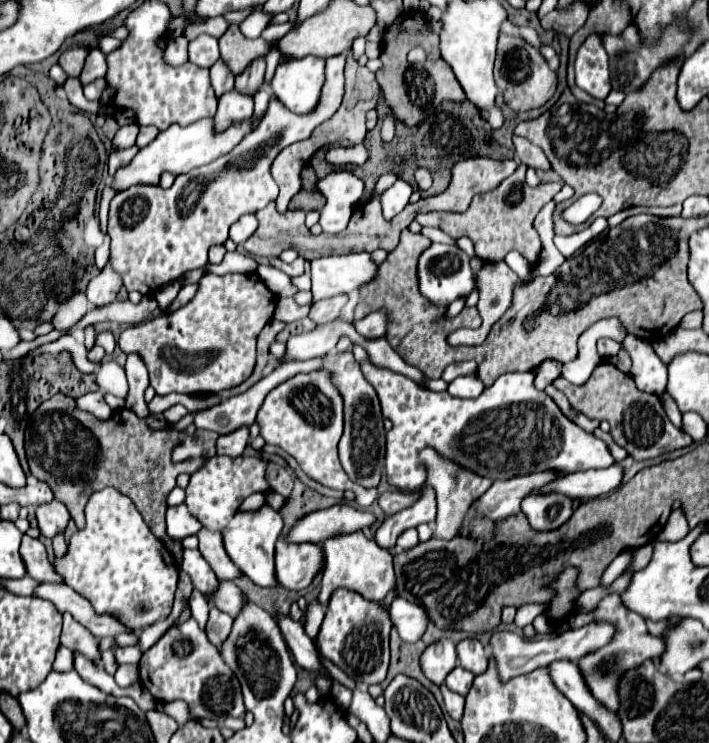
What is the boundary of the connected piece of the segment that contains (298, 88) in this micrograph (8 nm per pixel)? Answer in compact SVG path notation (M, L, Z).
M305 56L277 66L271 88L291 112L307 114L319 106L323 80L325 60Z

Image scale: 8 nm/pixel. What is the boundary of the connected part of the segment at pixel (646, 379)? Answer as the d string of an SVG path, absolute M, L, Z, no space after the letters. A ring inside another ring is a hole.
M628 334L622 346L628 352L632 367L630 375L641 392L661 396L667 388L667 366L655 354L651 343Z

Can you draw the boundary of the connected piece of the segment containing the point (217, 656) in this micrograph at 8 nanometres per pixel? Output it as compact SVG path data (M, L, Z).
M191 618L181 626L169 628L161 640L151 646L139 662L139 678L151 696L159 702L185 700L195 718L209 718L219 724L225 718L243 718L245 704L237 676L227 668L221 652L207 640L207 632Z

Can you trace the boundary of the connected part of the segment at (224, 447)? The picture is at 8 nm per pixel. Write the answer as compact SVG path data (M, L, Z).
M239 428L227 436L219 436L217 440L217 454L237 458L243 454L249 438L249 428Z

